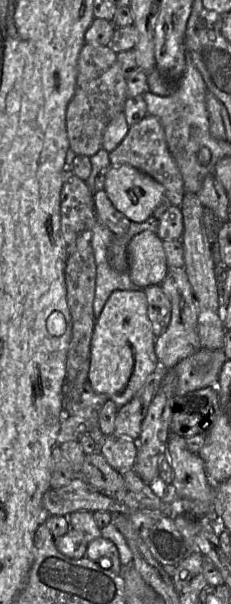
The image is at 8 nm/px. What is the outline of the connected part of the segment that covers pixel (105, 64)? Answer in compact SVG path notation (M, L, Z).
M85 43L79 53L75 93L66 110L66 128L70 149L76 154L91 157L103 149L103 135L109 123L124 112L128 99L126 78L120 70L117 55L109 46L94 46Z

